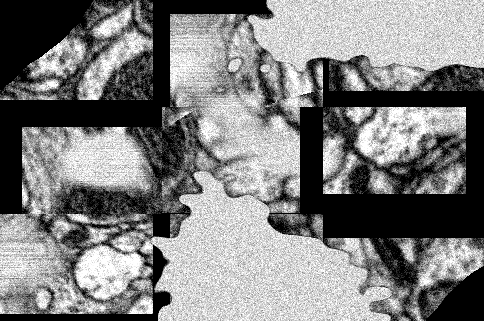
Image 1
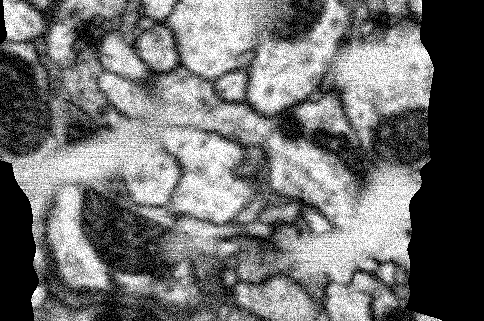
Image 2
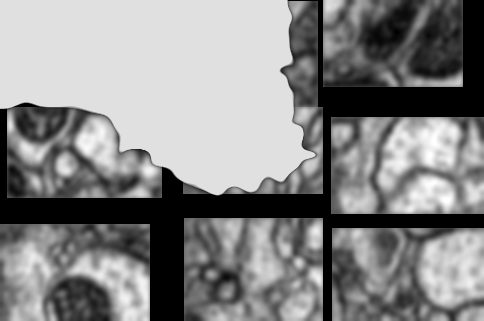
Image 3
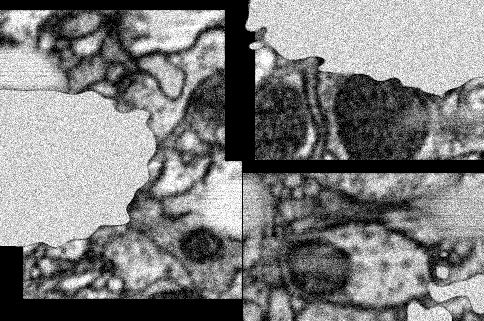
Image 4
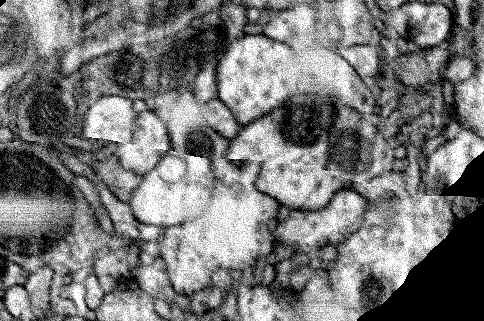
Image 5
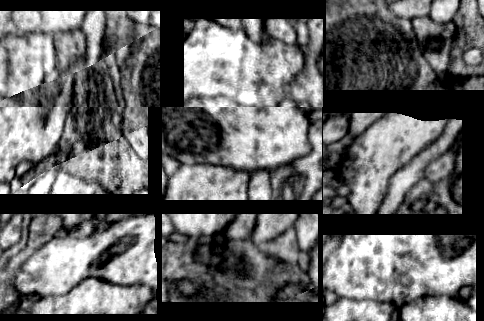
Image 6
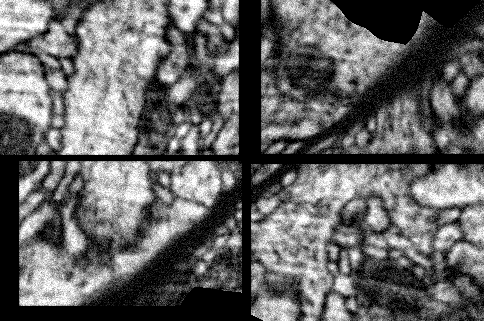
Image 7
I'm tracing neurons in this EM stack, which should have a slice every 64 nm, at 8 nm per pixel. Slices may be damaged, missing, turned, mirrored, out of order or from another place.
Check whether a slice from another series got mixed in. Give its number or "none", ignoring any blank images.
7

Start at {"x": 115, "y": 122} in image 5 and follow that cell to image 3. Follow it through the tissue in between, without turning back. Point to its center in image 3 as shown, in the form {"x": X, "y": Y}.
{"x": 427, "y": 200}

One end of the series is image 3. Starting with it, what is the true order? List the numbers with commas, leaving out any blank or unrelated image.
3, 2, 1, 4, 6, 5

